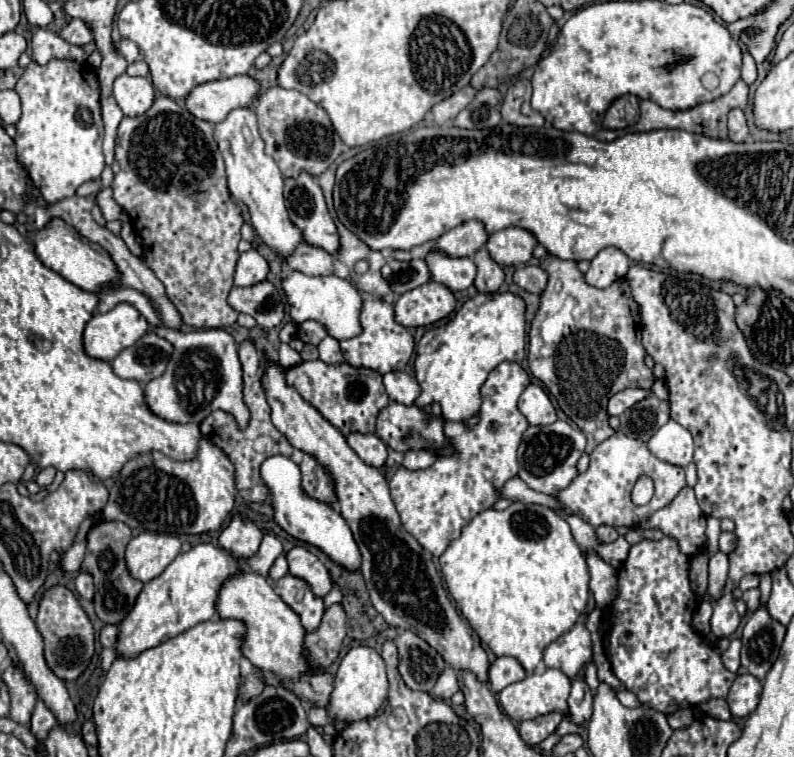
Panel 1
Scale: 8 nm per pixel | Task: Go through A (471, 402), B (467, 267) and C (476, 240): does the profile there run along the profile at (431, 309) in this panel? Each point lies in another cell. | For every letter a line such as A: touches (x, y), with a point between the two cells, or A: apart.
A: touches (441, 321)
B: touches (445, 286)
C: apart

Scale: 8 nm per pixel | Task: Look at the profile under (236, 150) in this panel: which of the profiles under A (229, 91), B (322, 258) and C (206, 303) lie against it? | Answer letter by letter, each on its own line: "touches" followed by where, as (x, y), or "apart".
A: touches (230, 111)
B: touches (293, 250)
C: touches (224, 165)

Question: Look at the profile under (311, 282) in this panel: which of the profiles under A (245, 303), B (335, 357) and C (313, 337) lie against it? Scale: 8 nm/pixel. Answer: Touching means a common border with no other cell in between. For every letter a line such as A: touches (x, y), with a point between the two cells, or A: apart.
A: touches (284, 298)
B: touches (334, 337)
C: touches (316, 322)

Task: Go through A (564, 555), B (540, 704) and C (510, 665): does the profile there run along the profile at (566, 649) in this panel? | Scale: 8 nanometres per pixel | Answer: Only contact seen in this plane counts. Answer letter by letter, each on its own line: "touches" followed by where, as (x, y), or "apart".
A: touches (557, 638)
B: touches (560, 670)
C: apart

